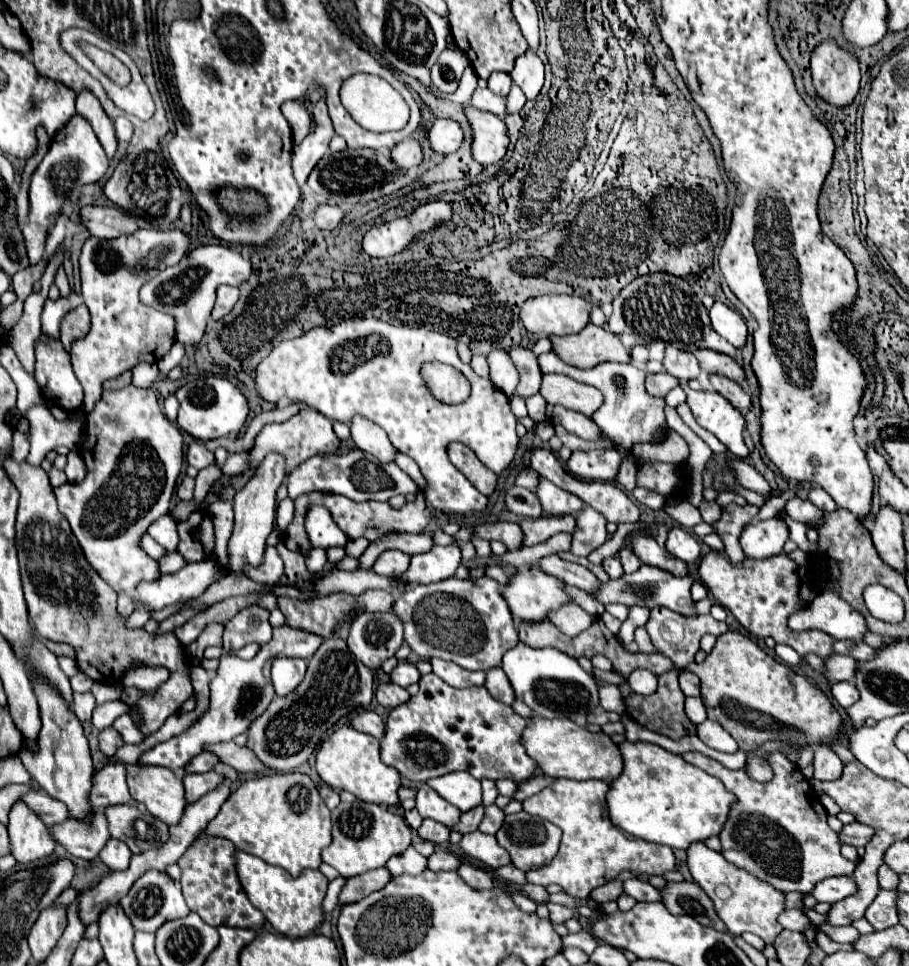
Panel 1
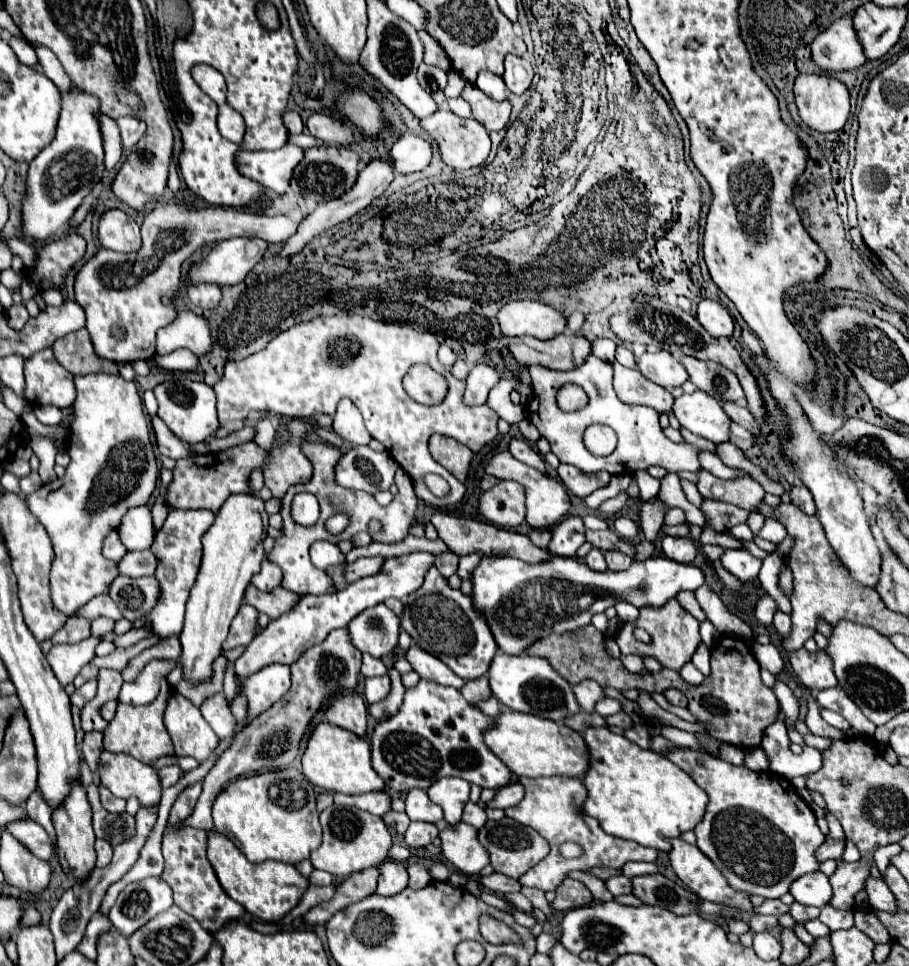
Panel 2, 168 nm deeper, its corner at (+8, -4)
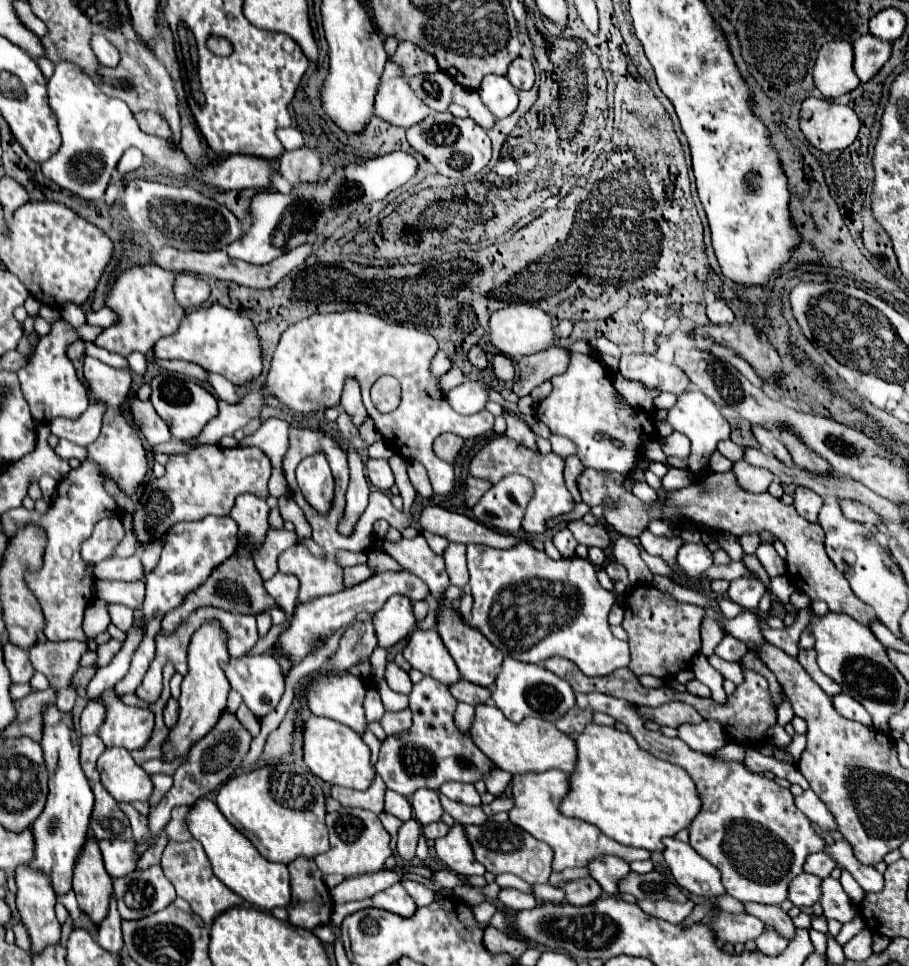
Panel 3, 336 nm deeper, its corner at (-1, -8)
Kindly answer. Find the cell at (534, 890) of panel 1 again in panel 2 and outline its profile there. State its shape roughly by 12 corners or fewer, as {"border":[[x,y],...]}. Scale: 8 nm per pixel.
{"border":[[493,873],[481,877],[497,895],[521,891],[519,881]]}

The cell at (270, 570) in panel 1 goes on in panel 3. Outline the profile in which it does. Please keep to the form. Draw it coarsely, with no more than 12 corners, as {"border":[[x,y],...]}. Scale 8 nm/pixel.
{"border":[[276,573],[264,589],[290,617],[296,607],[298,579]]}

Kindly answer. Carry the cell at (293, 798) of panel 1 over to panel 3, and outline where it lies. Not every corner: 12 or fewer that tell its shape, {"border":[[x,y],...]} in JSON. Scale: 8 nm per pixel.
{"border":[[280,761],[216,803],[268,861],[330,849],[322,787]]}

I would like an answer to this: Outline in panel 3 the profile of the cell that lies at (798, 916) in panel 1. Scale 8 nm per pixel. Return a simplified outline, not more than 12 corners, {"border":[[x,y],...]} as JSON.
{"border":[[716,911],[710,927],[722,943],[760,937],[764,923],[748,913]]}

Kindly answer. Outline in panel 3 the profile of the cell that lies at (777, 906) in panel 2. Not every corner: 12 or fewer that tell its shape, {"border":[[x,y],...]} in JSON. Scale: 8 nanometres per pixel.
{"border":[[636,901],[648,915],[668,923],[690,917],[694,901]]}

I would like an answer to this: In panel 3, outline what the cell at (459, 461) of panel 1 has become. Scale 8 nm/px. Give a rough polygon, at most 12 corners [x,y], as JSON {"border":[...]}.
{"border":[[444,433],[434,441],[442,461],[456,463],[464,439]]}

